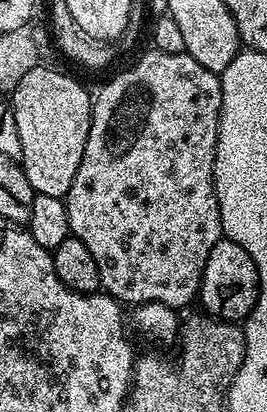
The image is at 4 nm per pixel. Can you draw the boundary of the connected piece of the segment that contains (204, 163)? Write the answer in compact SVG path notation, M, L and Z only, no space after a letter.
M149 50L146 56L139 57L130 68L125 68L118 76L111 77L102 86L98 96L96 93L93 100L93 121L87 134L87 146L83 150L83 162L79 162L79 170L75 170L75 182L71 182L71 190L63 199L70 233L81 239L83 246L87 246L87 250L91 250L91 258L95 258L95 266L99 266L101 288L122 305L162 304L174 310L182 310L181 308L187 307L192 300L194 303L198 299L203 270L207 266L207 254L211 254L211 246L215 246L215 242L223 238L219 202L213 185L215 146L220 117L220 75L204 69L186 51L179 54L163 54L156 50Z

